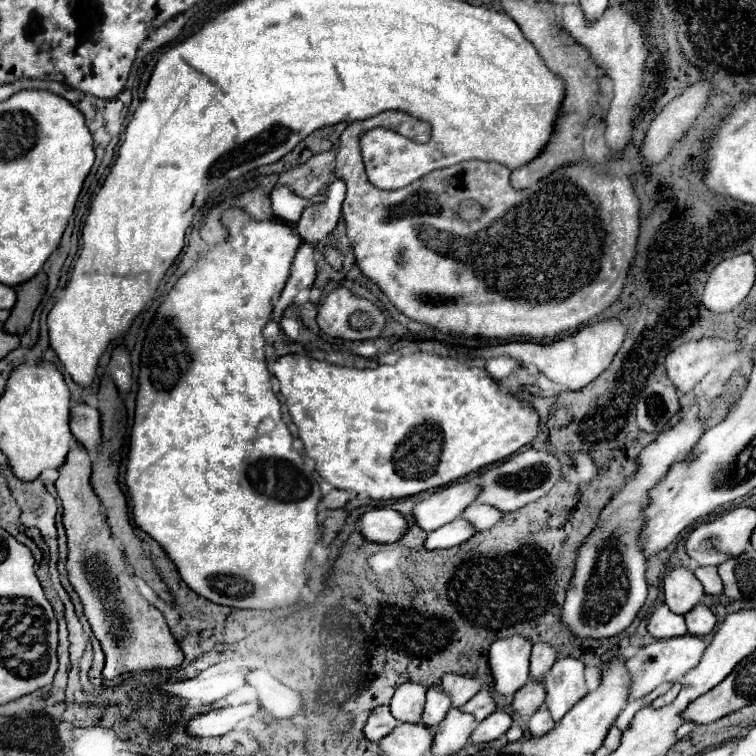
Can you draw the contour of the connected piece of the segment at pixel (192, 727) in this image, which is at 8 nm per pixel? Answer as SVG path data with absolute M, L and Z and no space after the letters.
M240 704L240 706L210 710L206 714L194 714L186 724L186 732L194 738L222 736L230 732L236 726L236 722L250 718L258 708L260 708L258 704Z

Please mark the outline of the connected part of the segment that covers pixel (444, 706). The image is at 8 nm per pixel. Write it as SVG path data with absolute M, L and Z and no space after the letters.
M440 686L428 688L422 724L428 728L436 728L440 720L444 720L444 716L448 714L448 708L450 708L450 698L442 692L442 688Z

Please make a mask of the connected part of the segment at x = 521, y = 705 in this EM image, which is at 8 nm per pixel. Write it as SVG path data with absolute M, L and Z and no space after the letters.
M530 680L524 688L520 688L512 698L512 708L518 712L524 720L530 718L542 704L544 704L544 686L540 682Z

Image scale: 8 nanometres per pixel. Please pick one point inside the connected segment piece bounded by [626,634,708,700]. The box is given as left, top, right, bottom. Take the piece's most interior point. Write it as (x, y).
(662, 661)

